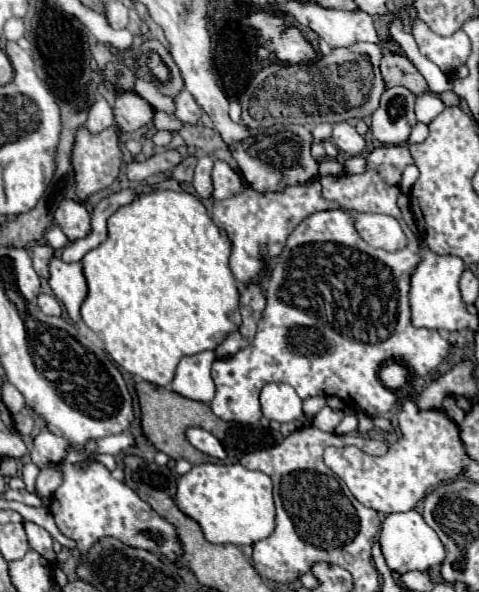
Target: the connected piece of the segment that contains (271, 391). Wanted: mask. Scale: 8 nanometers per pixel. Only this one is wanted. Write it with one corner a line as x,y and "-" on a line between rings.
266,384
260,392
260,404
268,420
292,422
302,416
302,400
288,384

